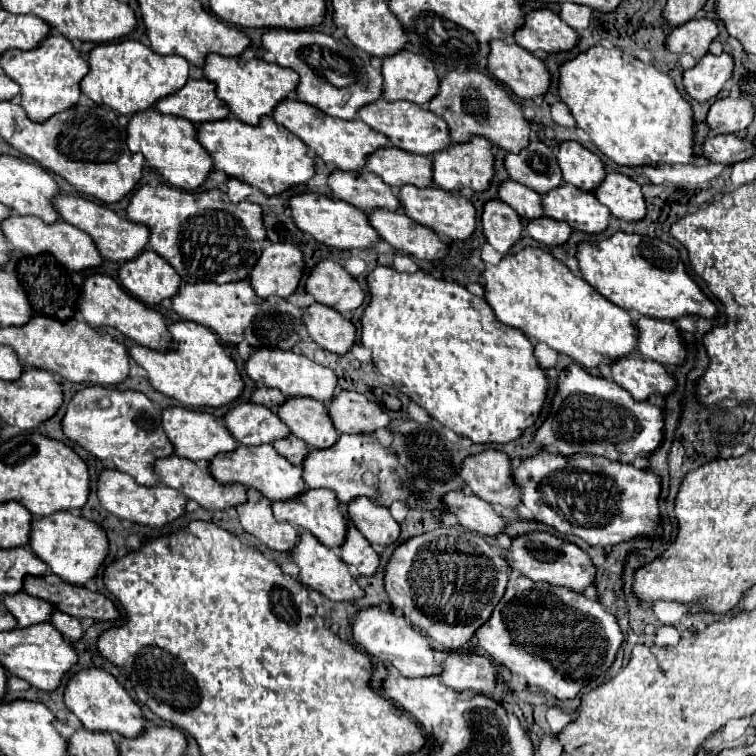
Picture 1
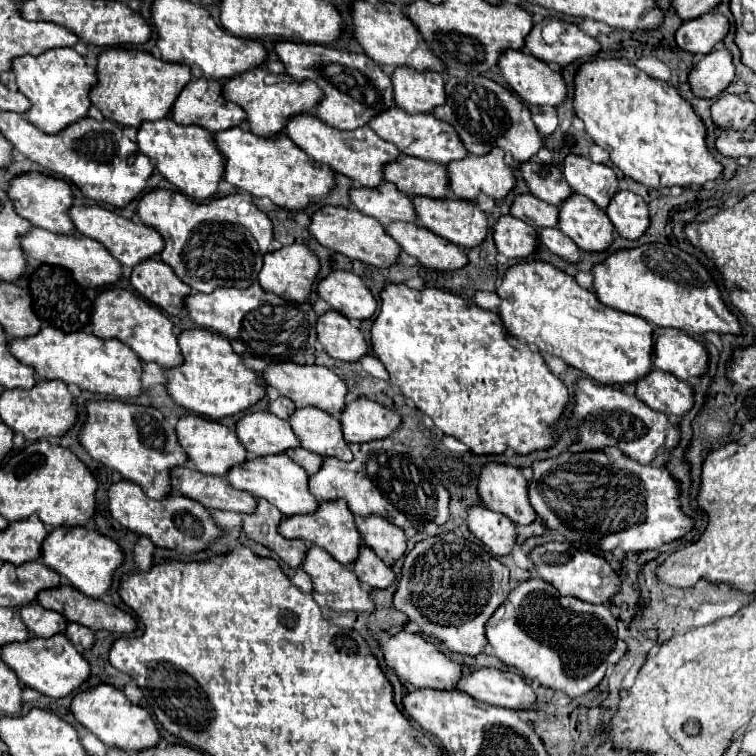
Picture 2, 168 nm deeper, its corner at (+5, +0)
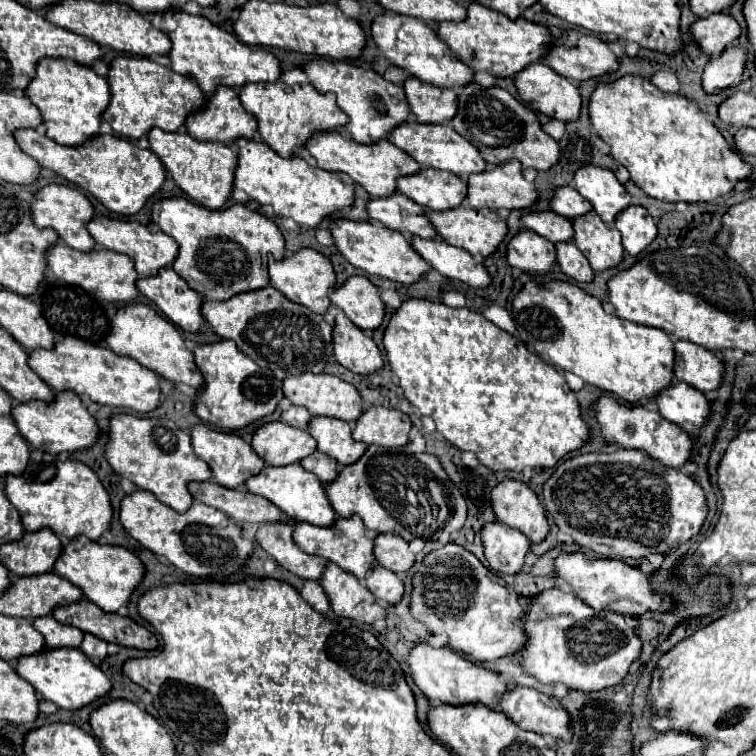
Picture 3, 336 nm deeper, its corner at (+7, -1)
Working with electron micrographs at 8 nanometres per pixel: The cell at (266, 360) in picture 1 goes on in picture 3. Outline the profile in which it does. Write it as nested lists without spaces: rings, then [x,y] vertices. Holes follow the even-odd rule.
[[[315,373],[289,375],[283,381],[283,393],[285,393],[285,397],[293,405],[305,407],[315,417],[323,415],[323,417],[335,417],[335,419],[353,423],[363,413],[363,399],[361,399],[359,391],[351,383],[345,383],[343,379],[339,379],[335,375],[327,375],[327,373],[317,373],[317,375]]]

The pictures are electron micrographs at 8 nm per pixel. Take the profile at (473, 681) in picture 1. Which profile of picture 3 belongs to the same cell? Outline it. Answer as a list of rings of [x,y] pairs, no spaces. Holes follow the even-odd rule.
[[[515,687],[507,691],[499,707],[521,729],[535,731],[539,735],[547,735],[565,743],[569,743],[573,737],[571,717],[559,705],[559,701],[531,687]]]

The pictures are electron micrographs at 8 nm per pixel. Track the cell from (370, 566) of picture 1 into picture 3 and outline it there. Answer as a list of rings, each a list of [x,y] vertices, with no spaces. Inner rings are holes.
[[[373,567],[369,577],[365,579],[365,585],[367,589],[381,601],[385,601],[387,605],[395,605],[403,599],[403,593],[405,593],[405,585],[403,581],[389,569],[383,569],[383,567]]]

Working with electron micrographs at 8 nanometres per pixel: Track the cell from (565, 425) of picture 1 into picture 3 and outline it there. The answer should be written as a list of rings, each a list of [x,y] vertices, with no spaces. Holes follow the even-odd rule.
[[[605,395],[595,401],[593,415],[597,417],[601,425],[601,433],[607,441],[619,443],[621,447],[627,447],[627,449],[645,451],[649,457],[655,457],[657,461],[673,469],[681,469],[691,459],[693,439],[679,425],[667,421],[657,411],[649,411],[645,407],[625,407]]]

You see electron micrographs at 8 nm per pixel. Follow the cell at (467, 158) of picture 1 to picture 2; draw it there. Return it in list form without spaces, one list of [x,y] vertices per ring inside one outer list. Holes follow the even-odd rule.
[[[491,148],[487,156],[467,154],[463,160],[447,164],[449,192],[463,200],[473,200],[477,194],[487,194],[495,200],[507,196],[513,188],[513,170],[503,162],[503,150]]]

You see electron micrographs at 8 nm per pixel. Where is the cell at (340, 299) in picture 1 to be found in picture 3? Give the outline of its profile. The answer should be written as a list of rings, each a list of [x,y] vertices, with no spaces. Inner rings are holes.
[[[351,277],[343,287],[331,293],[331,303],[363,331],[375,331],[385,317],[385,305],[379,289],[367,277]]]

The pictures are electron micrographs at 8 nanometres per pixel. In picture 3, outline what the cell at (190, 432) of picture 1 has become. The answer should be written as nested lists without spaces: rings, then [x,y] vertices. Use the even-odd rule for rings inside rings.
[[[195,425],[191,429],[191,443],[195,449],[195,455],[199,459],[203,459],[211,471],[213,471],[213,481],[227,487],[227,489],[241,489],[245,487],[245,481],[253,475],[257,475],[263,467],[265,461],[253,451],[253,447],[249,443],[245,443],[239,435],[235,433],[223,433],[223,431],[215,431],[207,425]]]

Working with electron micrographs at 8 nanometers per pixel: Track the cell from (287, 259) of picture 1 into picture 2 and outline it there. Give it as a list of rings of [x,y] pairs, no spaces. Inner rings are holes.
[[[301,244],[281,246],[275,252],[267,252],[267,256],[263,258],[263,268],[259,272],[259,284],[265,292],[283,296],[283,300],[301,302],[301,300],[307,300],[317,272],[319,272],[319,260],[307,246],[301,246]]]

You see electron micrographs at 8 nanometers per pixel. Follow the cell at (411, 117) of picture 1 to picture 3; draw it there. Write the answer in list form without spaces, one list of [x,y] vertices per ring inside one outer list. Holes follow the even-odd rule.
[[[405,121],[397,129],[393,129],[393,135],[389,135],[389,141],[409,153],[421,167],[433,167],[441,171],[455,173],[457,177],[469,177],[473,173],[481,173],[487,169],[485,159],[481,157],[479,149],[469,143],[465,137],[461,137],[449,123],[439,125],[427,125],[417,121]]]

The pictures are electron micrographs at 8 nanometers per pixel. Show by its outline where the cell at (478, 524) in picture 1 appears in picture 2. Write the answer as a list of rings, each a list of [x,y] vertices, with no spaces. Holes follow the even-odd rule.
[[[481,504],[467,508],[467,526],[471,534],[475,534],[493,552],[493,556],[509,554],[517,538],[515,524],[507,520],[507,516],[491,512]]]

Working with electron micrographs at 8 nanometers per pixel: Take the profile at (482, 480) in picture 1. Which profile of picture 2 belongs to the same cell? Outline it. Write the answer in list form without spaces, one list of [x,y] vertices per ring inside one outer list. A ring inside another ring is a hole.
[[[487,462],[479,472],[479,498],[485,508],[509,516],[515,524],[531,524],[535,520],[521,468]]]

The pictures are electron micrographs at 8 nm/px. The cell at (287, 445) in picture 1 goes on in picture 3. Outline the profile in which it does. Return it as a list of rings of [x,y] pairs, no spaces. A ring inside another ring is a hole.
[[[315,451],[313,455],[305,457],[305,459],[301,461],[301,465],[303,465],[303,469],[307,469],[309,473],[315,473],[325,485],[327,485],[329,481],[333,481],[333,477],[337,477],[337,473],[339,473],[337,461],[333,461],[329,455],[325,455],[325,453],[321,453],[321,451]]]

